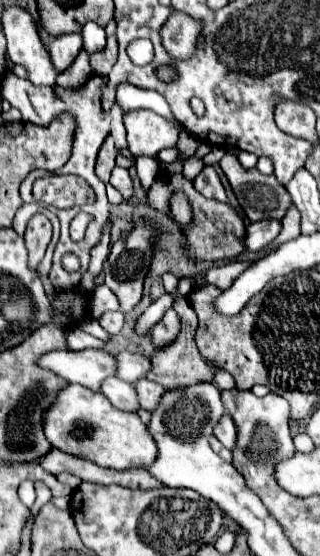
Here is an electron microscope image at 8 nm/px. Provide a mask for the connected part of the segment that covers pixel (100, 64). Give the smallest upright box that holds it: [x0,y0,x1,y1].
[89,36,117,74]

